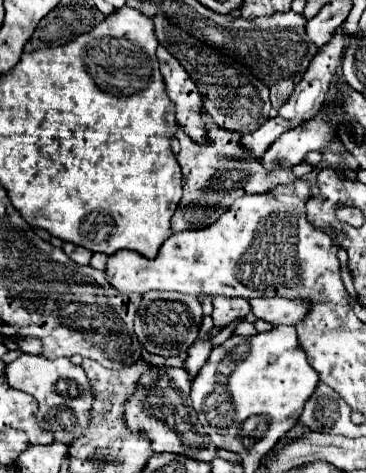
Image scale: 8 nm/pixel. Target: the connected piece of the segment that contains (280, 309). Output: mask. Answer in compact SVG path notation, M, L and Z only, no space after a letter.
M261 297L249 299L251 311L257 319L271 325L297 325L305 319L311 309L307 299L287 299L287 297Z

